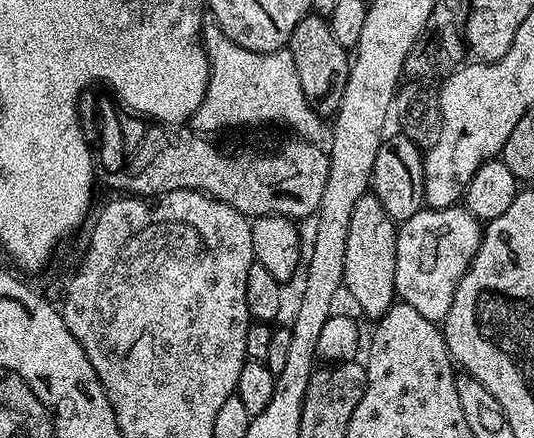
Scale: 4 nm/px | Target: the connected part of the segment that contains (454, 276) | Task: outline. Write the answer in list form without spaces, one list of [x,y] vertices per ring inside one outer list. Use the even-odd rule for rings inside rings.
[[[461,204],[438,210],[423,208],[411,220],[400,223],[395,244],[397,298],[411,304],[427,320],[444,323],[461,277],[477,255],[482,233],[482,223]]]

